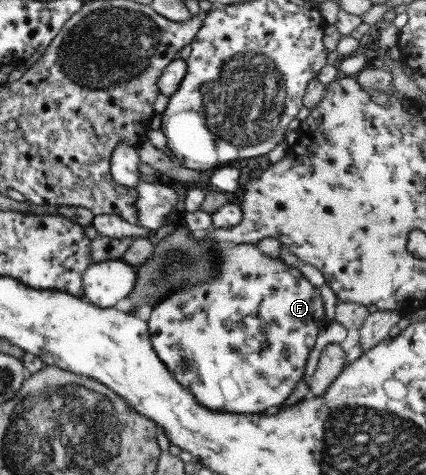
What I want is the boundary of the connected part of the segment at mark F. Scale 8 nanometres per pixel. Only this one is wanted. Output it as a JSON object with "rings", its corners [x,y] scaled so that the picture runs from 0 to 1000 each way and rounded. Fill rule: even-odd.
{"rings":[[[556,512],[547,520],[512,520],[512,528],[502,533],[498,564],[502,566],[498,587],[479,592],[474,600],[418,604],[399,621],[390,621],[378,636],[359,642],[359,655],[354,655],[352,672],[345,678],[354,726],[369,741],[373,756],[383,760],[383,768],[392,773],[392,781],[401,781],[406,798],[439,823],[446,823],[477,857],[512,867],[568,872],[613,872],[648,863],[711,798],[725,739],[739,731],[749,697],[772,682],[751,606],[735,602],[697,564],[669,556],[664,547],[650,547],[617,535],[603,522],[603,512]]]}

